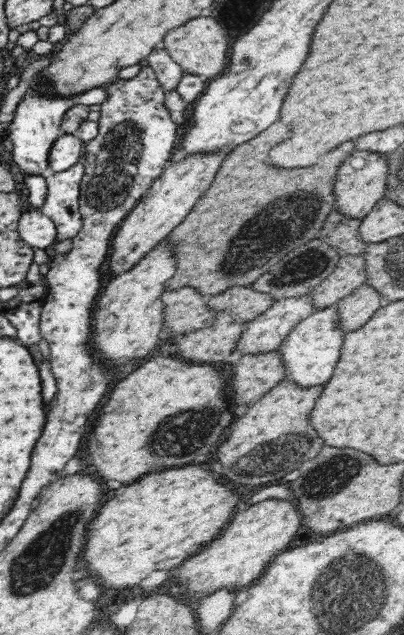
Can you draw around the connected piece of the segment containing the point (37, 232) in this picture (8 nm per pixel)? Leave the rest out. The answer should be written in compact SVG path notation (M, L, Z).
M30 209L19 225L21 238L32 248L48 250L59 242L57 227L46 213Z

